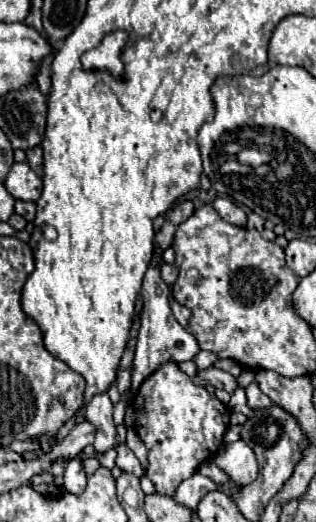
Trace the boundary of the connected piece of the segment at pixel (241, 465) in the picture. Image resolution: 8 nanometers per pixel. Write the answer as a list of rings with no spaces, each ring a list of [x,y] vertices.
[[[241,439],[235,443],[225,443],[215,455],[215,463],[229,475],[229,481],[233,481],[237,487],[251,485],[259,473],[255,455],[247,445],[243,445]]]

